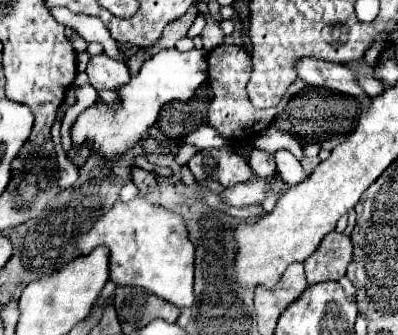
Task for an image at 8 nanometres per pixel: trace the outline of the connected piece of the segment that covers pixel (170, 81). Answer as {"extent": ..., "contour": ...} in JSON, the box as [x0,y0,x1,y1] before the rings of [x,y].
{"extent":[70,49,208,163],"contour":[[[164,49],[156,53],[140,67],[136,77],[132,77],[128,83],[116,89],[120,99],[120,105],[116,109],[112,109],[106,103],[96,103],[76,117],[70,129],[72,145],[80,149],[86,143],[90,143],[90,153],[100,157],[104,163],[116,163],[148,137],[150,127],[156,123],[160,109],[166,103],[172,101],[188,103],[194,97],[194,91],[206,79],[206,69],[208,69],[206,57],[208,53],[204,49],[202,51],[192,49],[186,53],[178,49]]]}

